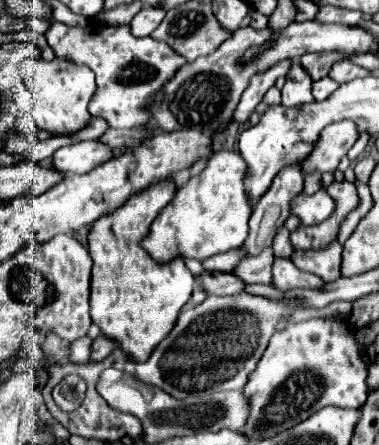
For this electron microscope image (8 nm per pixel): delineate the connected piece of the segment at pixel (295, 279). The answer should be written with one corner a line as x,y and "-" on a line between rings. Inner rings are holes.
275,259
273,263
273,281
271,285
279,291
291,289
317,289
323,287
323,281
311,273
303,273
291,265
289,259

